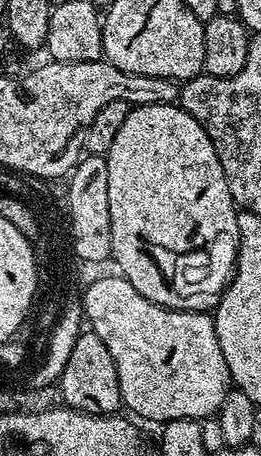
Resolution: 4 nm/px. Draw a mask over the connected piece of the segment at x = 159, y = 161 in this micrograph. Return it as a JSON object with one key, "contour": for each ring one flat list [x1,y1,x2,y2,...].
{"contour":[[149,104,148,106,134,107,129,116,125,118,125,124,121,124,117,136,113,136,113,148,109,148,106,154,109,164,109,224,111,225,111,252,113,262,119,265,118,273,145,296,145,300,153,300,153,304,161,304,170,310,198,310,210,311,219,302,223,291,227,289,228,281,235,268,235,256,239,253,239,229,237,228,237,207,231,198,229,184,225,180,225,172,221,168,221,160,213,148,213,140,185,112,182,106,176,104]]}

